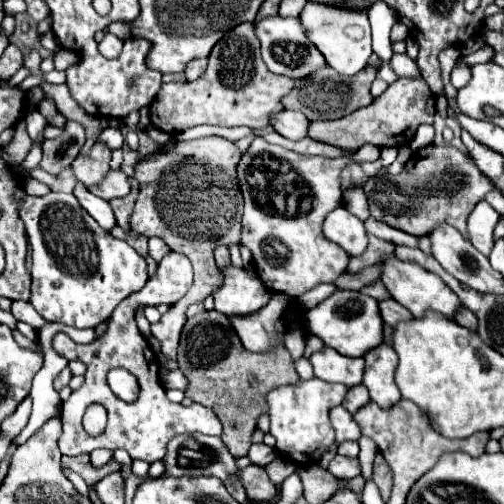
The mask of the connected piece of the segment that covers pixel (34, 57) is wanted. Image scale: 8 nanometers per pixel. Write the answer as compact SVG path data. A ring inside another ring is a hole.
M36 51L24 57L24 67L26 67L32 75L42 75L42 71L40 71L40 63L42 63L42 57L40 57Z

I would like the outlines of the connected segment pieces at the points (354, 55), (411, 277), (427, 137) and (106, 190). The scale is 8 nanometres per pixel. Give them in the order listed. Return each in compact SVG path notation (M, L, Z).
M306 3L300 13L300 21L310 35L310 41L322 51L328 65L342 75L354 75L368 65L372 55L372 37L366 11L338 11L336 7L318 7L316 3Z
M394 255L386 257L382 267L382 283L386 285L386 289L390 291L390 295L400 303L406 305L406 309L416 315L416 319L422 319L426 315L426 311L436 311L446 319L454 319L458 307L462 307L458 295L454 295L454 291L450 291L450 287L446 287L446 283L434 275L424 271L422 267L418 267L416 263L410 261L400 261Z
M420 125L420 127L418 127L418 131L416 131L416 135L414 135L414 139L410 141L412 151L418 151L418 149L422 149L423 147L426 147L426 145L432 145L434 137L435 129L432 125Z
M108 171L104 181L96 187L90 187L90 191L106 201L112 201L130 193L130 181L122 171Z

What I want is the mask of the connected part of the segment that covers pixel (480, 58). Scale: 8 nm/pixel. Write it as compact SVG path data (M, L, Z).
M486 44L484 47L480 48L476 52L468 56L465 56L463 60L468 65L473 66L475 64L491 61L494 53L495 53L495 50L490 45Z

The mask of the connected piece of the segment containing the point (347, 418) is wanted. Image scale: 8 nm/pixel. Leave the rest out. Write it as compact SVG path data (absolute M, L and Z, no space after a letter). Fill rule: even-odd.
M338 405L330 411L330 421L336 429L336 445L340 445L344 441L358 441L362 437L360 427L354 421L352 413L348 413L342 405Z

